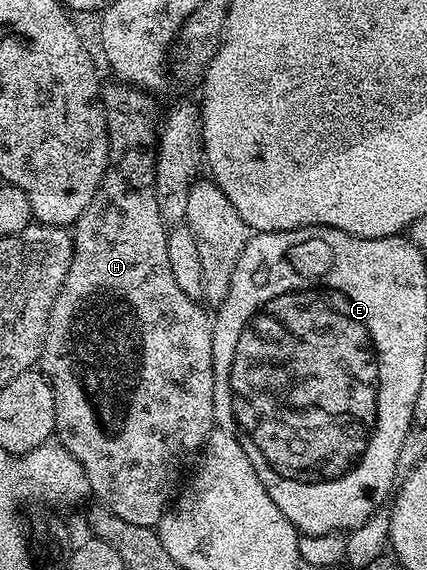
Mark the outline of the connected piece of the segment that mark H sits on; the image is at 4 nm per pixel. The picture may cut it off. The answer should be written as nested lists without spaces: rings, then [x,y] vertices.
[[[115,84],[116,86],[105,85],[100,91],[100,100],[104,104],[104,119],[106,120],[106,128],[108,129],[108,167],[104,170],[104,179],[98,184],[98,188],[94,192],[94,196],[90,200],[90,204],[82,212],[82,216],[74,224],[74,233],[72,234],[72,263],[64,277],[62,288],[58,292],[58,296],[54,300],[54,308],[50,308],[50,320],[46,328],[46,340],[42,344],[42,352],[38,363],[39,369],[42,371],[54,392],[54,404],[56,405],[56,432],[55,437],[60,445],[64,446],[70,456],[74,456],[74,460],[78,460],[78,464],[82,464],[82,468],[88,477],[88,489],[94,495],[95,501],[99,505],[104,506],[110,512],[114,512],[114,516],[122,516],[122,520],[127,520],[129,524],[142,524],[143,526],[156,527],[160,523],[160,517],[170,509],[170,503],[173,501],[174,495],[177,493],[178,485],[176,481],[180,478],[180,458],[184,458],[187,454],[195,455],[197,451],[204,445],[204,441],[210,436],[210,432],[216,426],[216,417],[214,416],[214,352],[212,351],[212,324],[213,319],[210,314],[203,310],[205,307],[199,301],[190,296],[186,296],[186,292],[182,292],[182,288],[178,288],[174,276],[170,272],[170,260],[166,253],[166,240],[168,239],[168,230],[166,223],[162,220],[162,216],[158,212],[158,196],[154,192],[154,180],[156,179],[156,143],[158,141],[158,123],[161,121],[161,111],[156,111],[156,102],[151,93],[141,90],[138,86],[130,86],[127,84]]]

